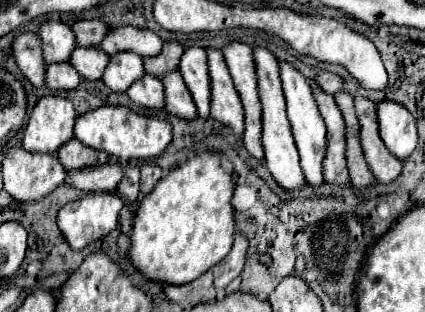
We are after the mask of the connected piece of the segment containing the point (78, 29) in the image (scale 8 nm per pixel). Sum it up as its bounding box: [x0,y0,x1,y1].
[70,20,108,46]

